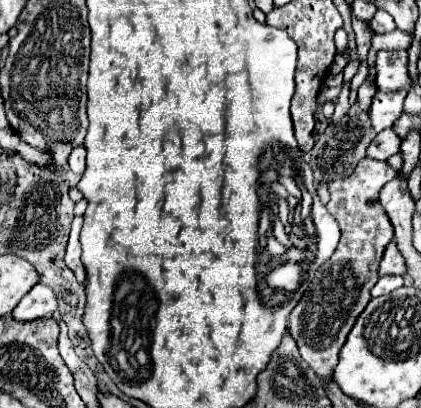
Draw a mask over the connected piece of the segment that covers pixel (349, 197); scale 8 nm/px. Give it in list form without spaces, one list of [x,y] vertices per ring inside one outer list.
[[[363,158],[347,180],[335,180],[329,184],[331,200],[327,202],[327,210],[341,228],[341,240],[331,260],[315,272],[289,320],[289,332],[297,340],[303,360],[323,382],[333,378],[333,368],[337,366],[347,334],[371,300],[369,292],[379,280],[377,266],[383,250],[393,240],[393,226],[379,204],[379,190],[393,180],[393,176],[397,176],[397,172],[387,162]]]

